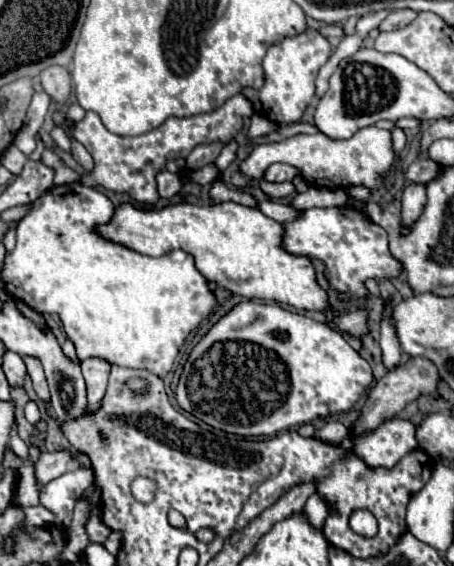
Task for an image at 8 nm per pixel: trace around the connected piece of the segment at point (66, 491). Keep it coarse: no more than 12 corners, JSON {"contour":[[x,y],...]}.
{"contour":[[88,468],[48,482],[40,506],[68,528],[80,494],[94,482]]}

